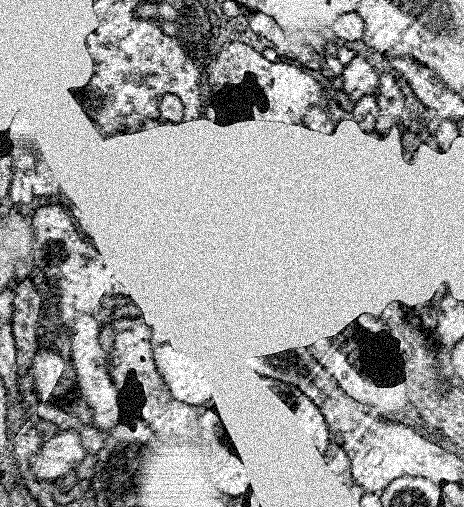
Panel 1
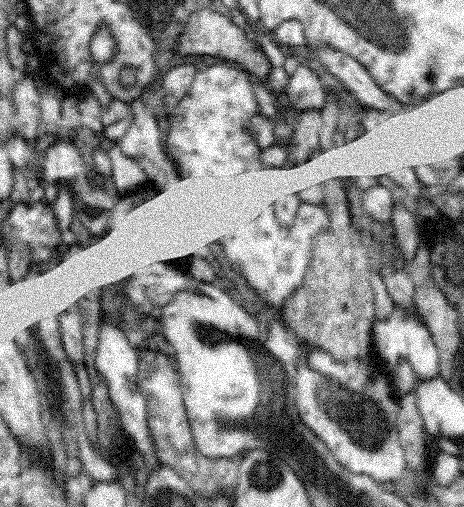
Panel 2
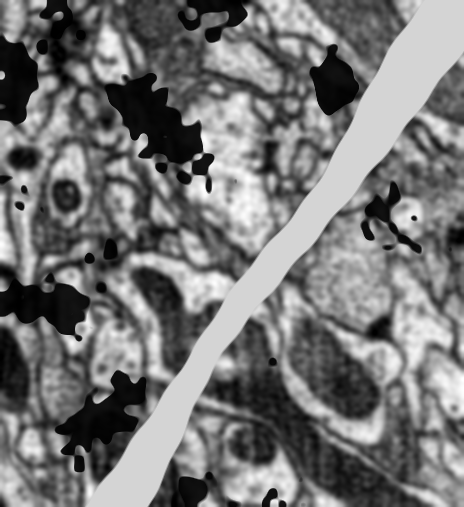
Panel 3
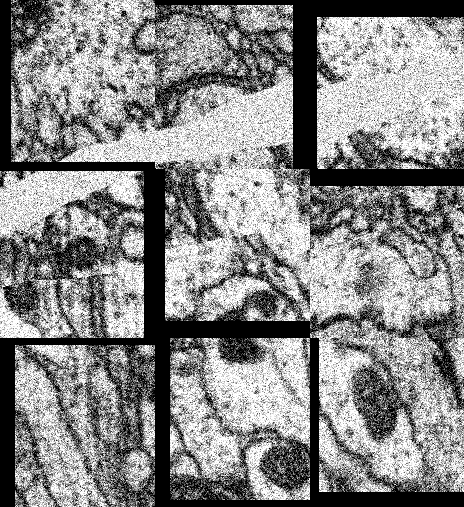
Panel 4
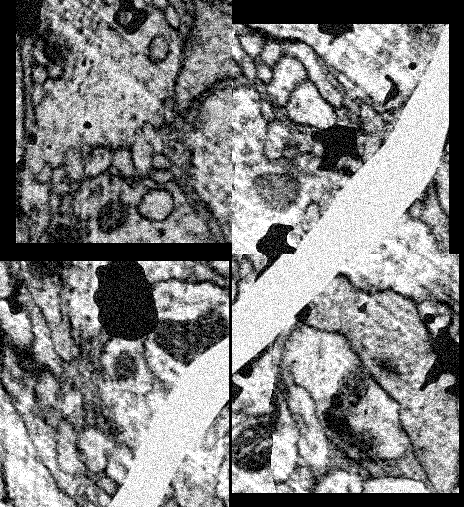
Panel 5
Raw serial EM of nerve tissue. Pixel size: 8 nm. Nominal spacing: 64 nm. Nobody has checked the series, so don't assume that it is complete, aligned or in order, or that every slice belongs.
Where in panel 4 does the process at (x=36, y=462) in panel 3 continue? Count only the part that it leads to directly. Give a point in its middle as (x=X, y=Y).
(x=137, y=469)

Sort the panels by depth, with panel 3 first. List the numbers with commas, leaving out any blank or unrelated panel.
3, 2, 1, 4, 5

